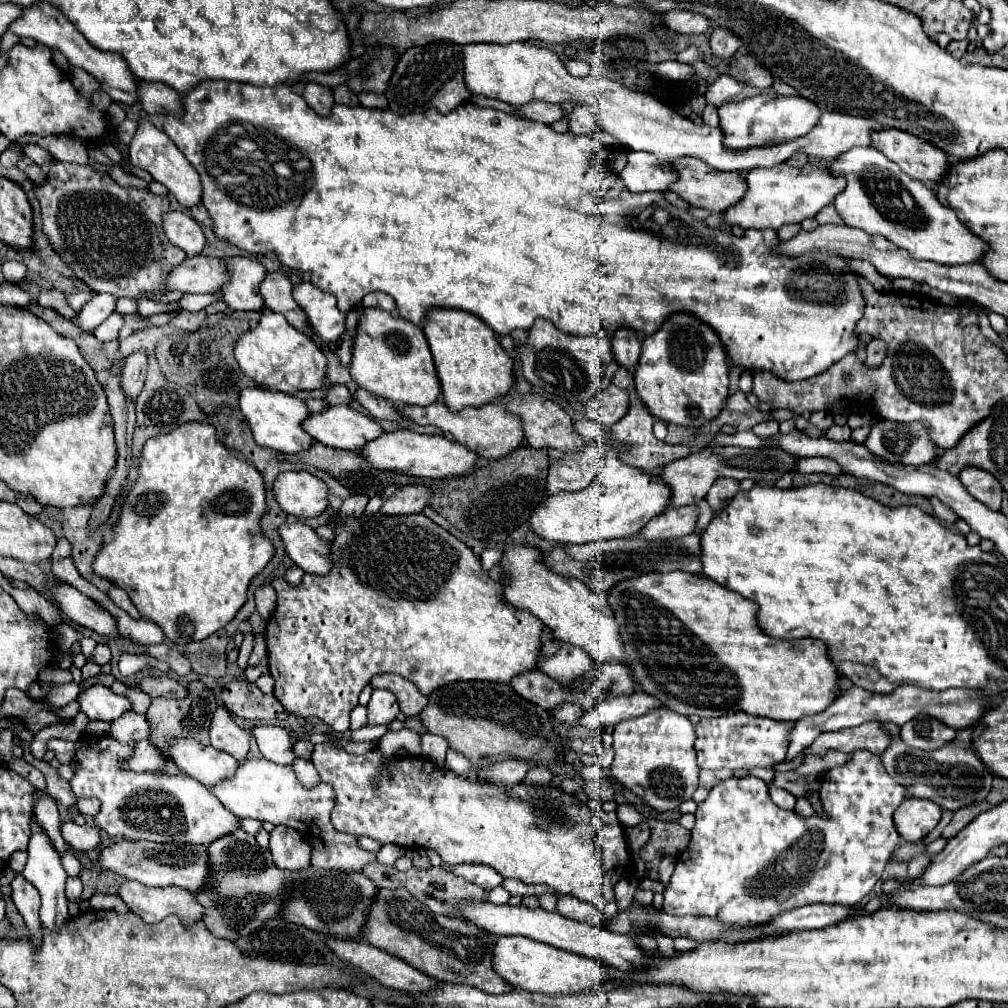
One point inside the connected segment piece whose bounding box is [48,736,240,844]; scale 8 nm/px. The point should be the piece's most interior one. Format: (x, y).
(147, 806)

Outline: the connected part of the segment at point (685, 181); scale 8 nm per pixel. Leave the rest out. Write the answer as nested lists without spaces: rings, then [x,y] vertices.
[[[680,158],[674,162],[674,168],[678,170],[678,180],[670,186],[670,190],[682,196],[690,206],[722,214],[726,208],[738,204],[746,194],[746,180],[740,172],[722,172],[698,158]]]

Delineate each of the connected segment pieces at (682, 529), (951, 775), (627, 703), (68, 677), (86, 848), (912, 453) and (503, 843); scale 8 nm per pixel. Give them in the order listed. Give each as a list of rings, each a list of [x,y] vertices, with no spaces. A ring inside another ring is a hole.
[[[696,504],[680,506],[680,508],[670,506],[664,514],[652,518],[650,524],[646,524],[646,528],[640,532],[640,536],[646,540],[656,540],[656,538],[668,540],[668,538],[688,536],[694,532],[696,520],[698,520]]]
[[[880,722],[880,726],[886,734],[892,736],[892,744],[880,756],[882,764],[886,772],[906,788],[908,796],[928,798],[932,802],[938,802],[938,806],[942,806],[944,810],[952,810],[952,812],[962,806],[982,802],[988,796],[992,774],[986,770],[986,766],[972,750],[962,746],[950,746],[950,744],[934,752],[914,750],[902,742],[896,724]]]
[[[636,684],[630,696],[618,696],[606,700],[604,704],[596,706],[592,712],[586,712],[576,724],[586,726],[588,730],[596,730],[600,724],[616,724],[620,720],[644,716],[646,712],[656,708],[664,708],[664,704],[658,698],[644,694]]]
[[[50,666],[40,672],[38,681],[58,685],[72,682],[73,677],[69,670],[62,670],[58,667]]]
[[[66,820],[66,822],[62,822],[62,834],[64,834],[66,842],[70,842],[74,848],[78,848],[82,852],[90,852],[102,844],[100,830],[94,824],[76,826],[72,820]]]
[[[880,420],[864,446],[882,460],[900,462],[900,464],[932,464],[938,458],[936,444],[928,436],[928,428],[922,428],[922,422],[892,422]]]
[[[316,744],[314,752],[312,752],[312,762],[320,774],[322,780],[330,782],[336,790],[336,806],[332,810],[332,822],[334,828],[346,834],[354,834],[354,836],[370,836],[374,840],[380,840],[382,844],[386,842],[394,842],[402,848],[412,848],[412,846],[422,846],[422,848],[432,848],[436,850],[444,862],[448,864],[462,864],[462,862],[474,862],[474,864],[486,864],[496,868],[498,874],[502,874],[504,878],[518,878],[524,884],[544,884],[552,890],[556,890],[558,894],[570,894],[576,898],[584,898],[584,902],[594,904],[604,916],[616,916],[618,914],[618,906],[616,906],[616,896],[614,896],[614,884],[630,874],[630,850],[626,846],[626,838],[624,838],[624,828],[616,818],[616,812],[594,812],[590,810],[586,804],[580,804],[574,796],[564,794],[560,788],[550,788],[550,786],[526,786],[526,784],[516,784],[512,788],[502,788],[502,786],[494,786],[494,784],[482,784],[482,782],[470,782],[464,780],[462,776],[454,774],[454,772],[442,772],[438,766],[434,766],[430,760],[422,758],[422,756],[410,756],[410,758],[392,758],[392,760],[384,760],[380,750],[368,750],[362,756],[354,756],[344,752],[338,746],[332,744]],[[382,770],[380,776],[380,784],[374,786],[370,780]]]

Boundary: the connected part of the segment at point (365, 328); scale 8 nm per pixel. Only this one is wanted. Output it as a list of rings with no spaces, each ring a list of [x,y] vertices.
[[[360,308],[350,374],[358,382],[358,386],[368,390],[370,394],[390,400],[396,406],[434,404],[442,390],[434,358],[422,328],[380,308]]]

